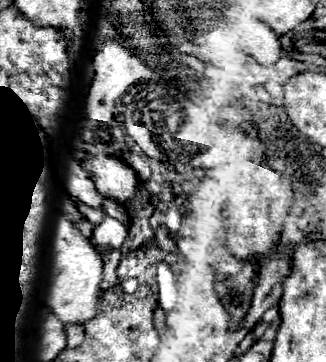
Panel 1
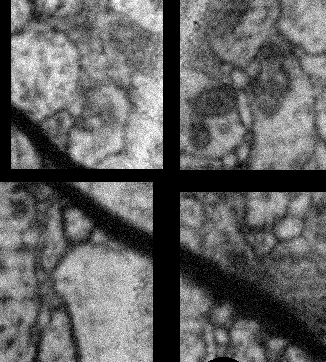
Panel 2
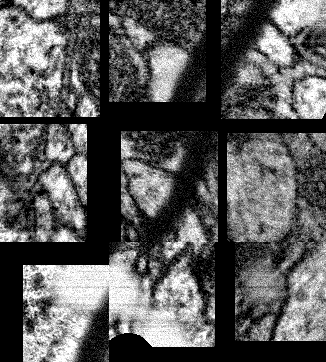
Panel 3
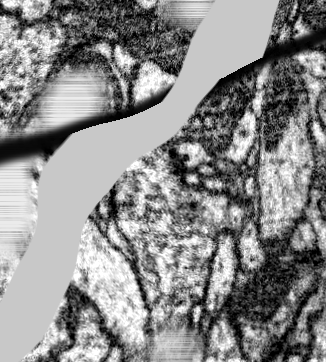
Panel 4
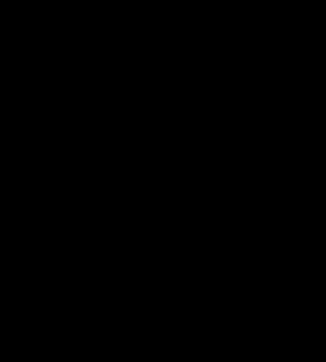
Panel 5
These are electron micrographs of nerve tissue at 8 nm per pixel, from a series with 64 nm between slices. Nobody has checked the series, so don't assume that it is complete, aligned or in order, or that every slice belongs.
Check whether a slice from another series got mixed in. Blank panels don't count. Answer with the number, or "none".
none

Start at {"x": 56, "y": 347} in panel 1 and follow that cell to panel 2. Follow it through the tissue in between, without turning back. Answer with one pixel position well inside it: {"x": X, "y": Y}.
{"x": 56, "y": 348}

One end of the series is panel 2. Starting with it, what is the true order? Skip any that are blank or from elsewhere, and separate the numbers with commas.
2, 4, 3, 1

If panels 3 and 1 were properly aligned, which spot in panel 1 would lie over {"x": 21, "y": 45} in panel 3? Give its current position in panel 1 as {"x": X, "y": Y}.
{"x": 22, "y": 49}

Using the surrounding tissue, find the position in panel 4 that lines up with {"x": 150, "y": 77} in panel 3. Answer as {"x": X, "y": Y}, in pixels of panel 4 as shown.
{"x": 131, "y": 91}

